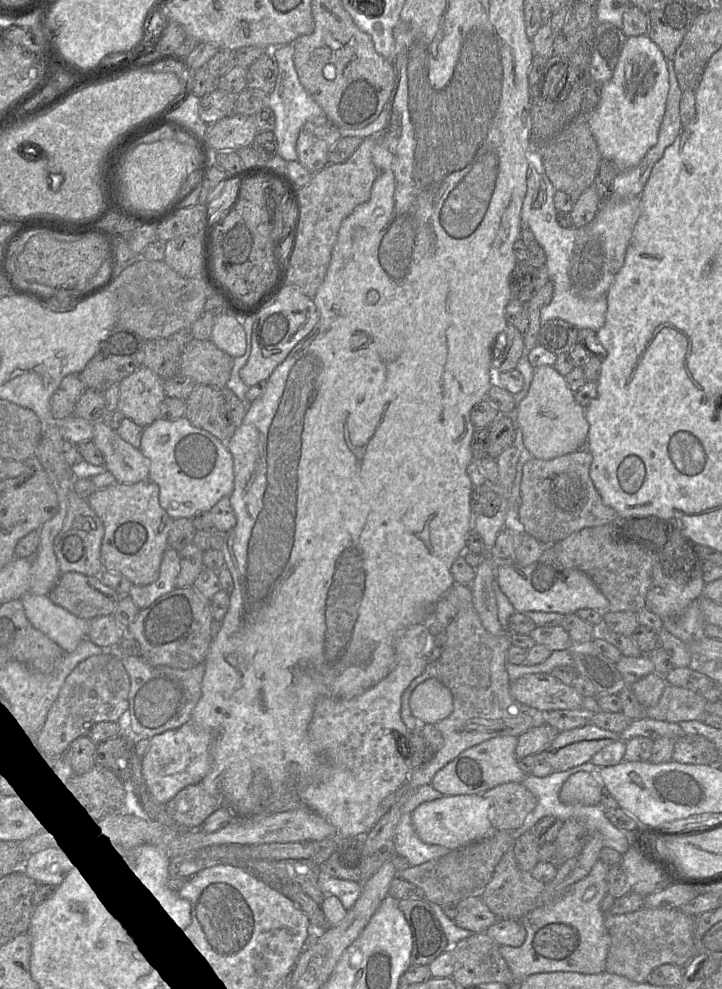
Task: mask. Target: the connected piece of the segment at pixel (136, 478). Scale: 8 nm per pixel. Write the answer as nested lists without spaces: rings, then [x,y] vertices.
[[[96,421],[93,424],[92,442],[102,452],[105,460],[105,468],[111,472],[117,482],[133,484],[149,479],[149,461],[141,451],[124,441],[120,435],[103,421]]]

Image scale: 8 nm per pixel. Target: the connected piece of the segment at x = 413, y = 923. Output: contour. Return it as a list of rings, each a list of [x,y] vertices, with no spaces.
[[[425,898],[398,901],[412,933],[412,965],[429,965],[446,950],[448,940],[433,908]]]

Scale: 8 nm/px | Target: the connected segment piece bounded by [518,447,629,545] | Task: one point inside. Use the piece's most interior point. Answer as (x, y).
(558, 497)

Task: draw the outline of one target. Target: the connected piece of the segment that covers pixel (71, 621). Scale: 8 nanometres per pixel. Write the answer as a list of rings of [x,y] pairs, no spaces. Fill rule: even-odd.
[[[29,591],[20,600],[28,620],[65,652],[75,650],[87,638],[90,620],[79,618],[53,603],[49,595],[35,595]]]

